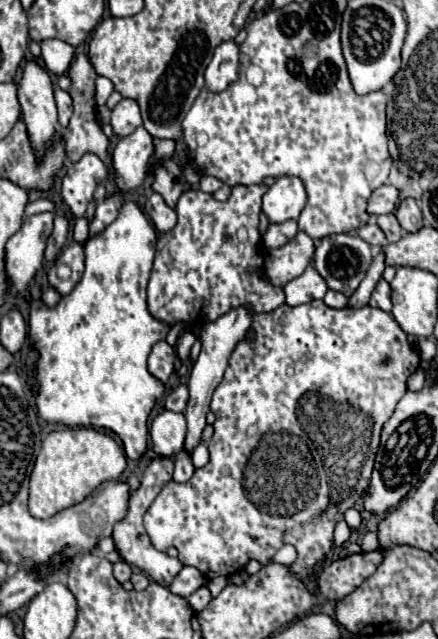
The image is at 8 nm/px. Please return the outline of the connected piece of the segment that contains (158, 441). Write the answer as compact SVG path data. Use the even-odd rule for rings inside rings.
M162 411L150 429L154 453L160 457L174 457L180 453L180 447L184 445L184 433L186 433L186 417L182 413Z

